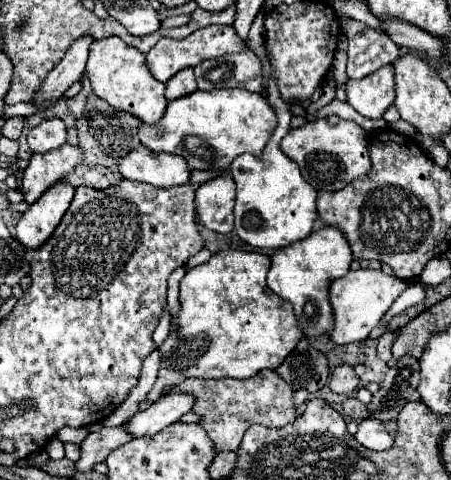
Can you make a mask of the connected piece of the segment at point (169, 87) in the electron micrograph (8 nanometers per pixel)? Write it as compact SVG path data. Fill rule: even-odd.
M186 67L184 71L178 71L168 83L166 83L166 99L178 99L188 93L196 91L196 79L194 79L194 69Z

